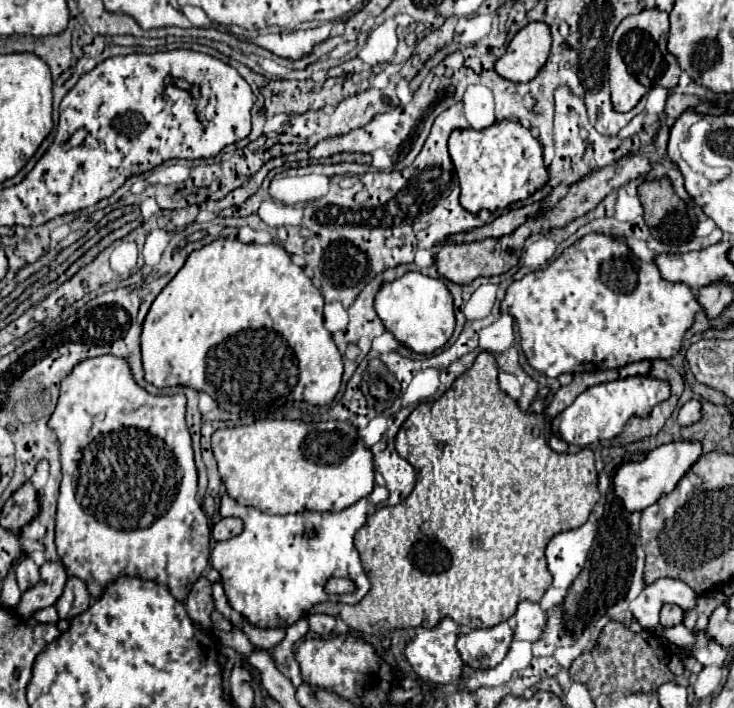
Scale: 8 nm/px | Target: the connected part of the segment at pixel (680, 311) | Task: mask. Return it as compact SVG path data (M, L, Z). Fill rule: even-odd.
M602 232L582 236L546 268L512 282L500 306L502 314L518 322L520 344L530 366L548 378L558 378L564 372L576 374L622 368L638 360L668 360L680 350L684 332L692 326L698 310L700 304L686 284L664 280L654 262L638 260L618 236Z

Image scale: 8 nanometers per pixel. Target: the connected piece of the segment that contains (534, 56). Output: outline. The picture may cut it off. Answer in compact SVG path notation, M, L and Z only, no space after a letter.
M530 22L526 28L522 28L512 38L506 54L496 62L496 72L512 82L530 82L540 72L540 68L546 64L550 56L550 46L552 46L550 26L546 22Z

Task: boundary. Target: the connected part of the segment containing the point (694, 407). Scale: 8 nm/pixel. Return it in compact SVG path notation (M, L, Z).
M700 400L686 402L678 412L678 422L698 422L702 418L702 404Z

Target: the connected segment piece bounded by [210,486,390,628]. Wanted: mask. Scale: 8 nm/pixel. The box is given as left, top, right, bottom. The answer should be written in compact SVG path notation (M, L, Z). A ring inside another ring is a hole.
M374 486L368 498L352 504L344 512L320 512L320 516L312 516L312 512L302 512L300 516L270 516L258 508L240 506L228 494L222 494L220 514L244 520L244 532L232 540L218 542L210 556L212 566L222 574L230 606L258 628L288 628L304 618L318 602L360 602L366 596L370 582L352 540L356 530L366 522L368 510L388 496L388 488ZM308 522L312 526L310 536ZM330 578L348 578L356 584L356 590L352 594L330 596L324 588Z

